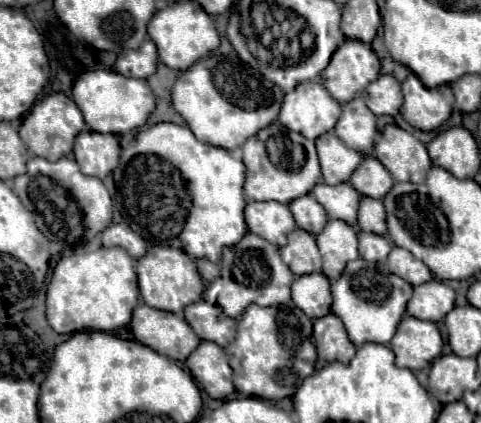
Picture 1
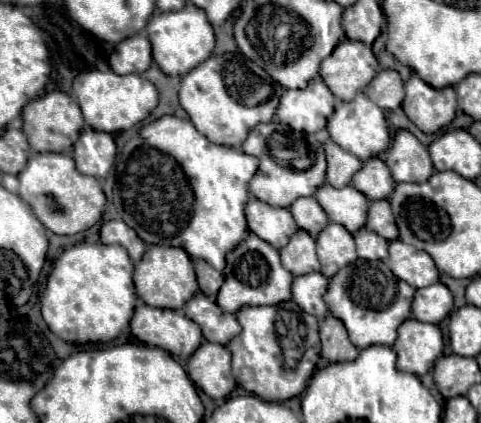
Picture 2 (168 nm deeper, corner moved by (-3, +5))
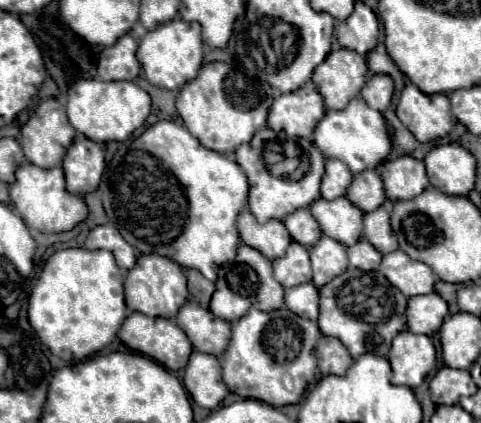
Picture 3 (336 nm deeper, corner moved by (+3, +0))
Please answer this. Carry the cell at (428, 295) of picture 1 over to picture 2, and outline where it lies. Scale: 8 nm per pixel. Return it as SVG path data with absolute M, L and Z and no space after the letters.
M434 283L416 291L412 303L412 317L424 323L440 323L454 307L450 289L444 283Z

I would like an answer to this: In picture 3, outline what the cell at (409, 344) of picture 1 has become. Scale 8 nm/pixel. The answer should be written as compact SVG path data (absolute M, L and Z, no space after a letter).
M402 330L392 340L392 350L388 354L392 366L392 384L416 388L424 382L428 372L436 364L436 350L428 336L412 334Z

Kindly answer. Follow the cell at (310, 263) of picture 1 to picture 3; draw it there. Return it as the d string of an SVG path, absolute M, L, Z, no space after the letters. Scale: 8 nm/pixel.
M292 242L282 258L276 258L272 262L274 266L274 278L284 286L292 288L304 282L312 280L312 268L308 262L308 248L300 246L298 242Z

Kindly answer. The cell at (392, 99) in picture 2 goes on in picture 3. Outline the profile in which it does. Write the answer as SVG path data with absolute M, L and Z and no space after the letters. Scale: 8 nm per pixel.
M374 74L368 78L364 90L362 90L362 98L366 100L368 106L372 106L374 110L384 112L390 106L392 100L392 92L394 92L394 82L390 76L386 74Z

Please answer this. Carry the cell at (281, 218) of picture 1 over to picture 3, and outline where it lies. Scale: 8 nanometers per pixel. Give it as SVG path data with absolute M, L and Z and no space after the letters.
M242 210L238 216L238 232L244 244L252 246L254 250L260 250L260 254L264 254L268 260L280 258L292 242L288 230L280 220L260 224L248 210Z

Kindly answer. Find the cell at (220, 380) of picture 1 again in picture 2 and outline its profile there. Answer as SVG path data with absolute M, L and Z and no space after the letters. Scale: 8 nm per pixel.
M204 341L188 359L186 371L194 385L198 385L208 397L224 399L236 387L230 359L232 357L226 347Z

